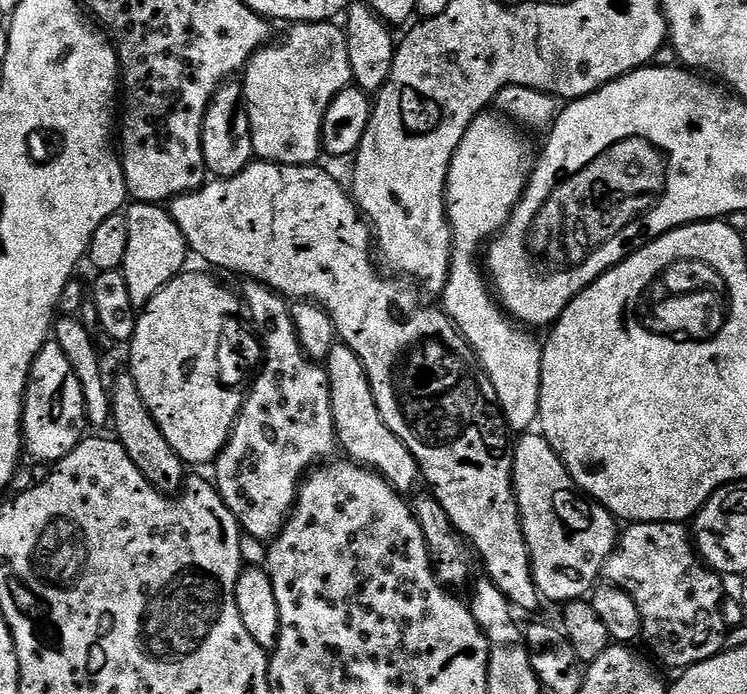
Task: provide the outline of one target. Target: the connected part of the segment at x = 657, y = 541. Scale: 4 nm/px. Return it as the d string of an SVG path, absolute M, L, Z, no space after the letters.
M632 522L627 525L628 528L619 533L616 548L608 556L608 560L604 564L602 573L603 579L609 584L615 584L617 588L625 588L626 591L634 598L634 602L638 606L640 616L644 619L644 626L642 629L643 643L648 643L648 648L665 664L668 668L676 668L675 670L683 670L686 668L693 668L698 662L706 662L711 656L716 656L724 648L724 638L726 635L726 625L724 622L724 602L726 593L724 593L725 581L722 579L720 573L712 571L707 564L700 558L700 553L696 550L693 537L690 535L683 523L680 522L665 522L662 524L641 524L639 522Z

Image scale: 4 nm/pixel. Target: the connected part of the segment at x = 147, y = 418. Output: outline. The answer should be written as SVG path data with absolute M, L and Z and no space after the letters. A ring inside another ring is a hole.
M124 370L124 373L110 384L110 399L112 402L112 419L111 427L116 427L114 432L115 439L119 440L120 445L130 454L134 466L142 470L142 478L150 482L165 494L176 494L183 489L186 479L186 465L184 460L176 453L174 446L166 442L166 434L154 422L154 414L142 402L142 394L138 394L138 382L134 382L131 371ZM185 471L185 472L184 472Z

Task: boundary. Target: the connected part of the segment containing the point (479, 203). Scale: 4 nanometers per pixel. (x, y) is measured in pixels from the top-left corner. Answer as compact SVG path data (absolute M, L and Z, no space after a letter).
M488 115L477 116L475 122L468 127L454 154L452 165L448 167L446 207L448 224L452 227L452 265L448 271L448 285L442 293L442 307L459 328L460 333L468 339L468 345L476 352L484 373L494 386L495 401L504 413L504 420L508 423L509 429L513 433L524 434L531 429L528 428L531 424L533 427L537 423L540 415L540 379L544 349L541 341L536 341L532 337L535 335L527 327L513 322L498 303L497 297L490 291L489 281L481 265L480 268L476 265L476 255L479 252L481 255L486 242L491 241L496 233L503 230L508 219L512 217L512 209L524 197L524 188L534 167L534 156L528 153L527 146L520 141L521 133L507 119L499 115Z

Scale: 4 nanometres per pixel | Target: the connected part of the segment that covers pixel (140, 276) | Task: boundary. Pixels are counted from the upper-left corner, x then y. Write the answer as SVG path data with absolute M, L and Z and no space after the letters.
M132 202L123 213L126 226L130 226L130 242L126 242L126 258L122 269L126 286L130 289L130 302L142 310L166 286L185 271L184 264L190 257L190 249L178 222L174 222L171 211L160 204Z

